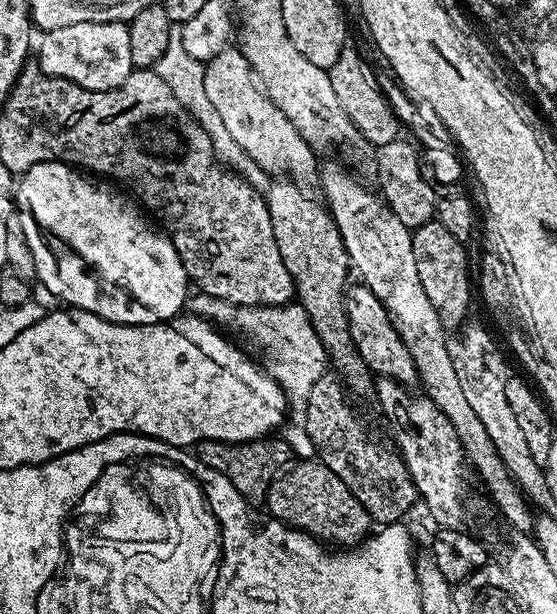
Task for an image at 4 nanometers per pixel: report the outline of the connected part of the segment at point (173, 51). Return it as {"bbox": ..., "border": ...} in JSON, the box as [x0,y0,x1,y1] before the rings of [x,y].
{"bbox":[154,27,270,191],"border":[[[176,27],[170,31],[170,41],[166,43],[166,51],[162,51],[162,55],[156,60],[154,66],[158,79],[162,79],[162,83],[166,83],[166,87],[170,87],[174,99],[178,99],[178,103],[182,103],[186,107],[186,111],[200,124],[202,131],[206,131],[206,135],[210,135],[210,143],[214,147],[214,155],[217,159],[223,165],[233,169],[239,177],[246,179],[246,183],[250,183],[250,187],[261,191],[267,190],[270,184],[270,174],[262,167],[258,167],[258,163],[254,163],[254,159],[250,159],[250,155],[246,155],[246,151],[242,151],[241,145],[230,135],[230,131],[219,117],[214,103],[210,103],[210,99],[207,98],[204,67],[205,62],[194,59],[194,55],[187,54],[186,47],[182,47],[180,31]]]}

